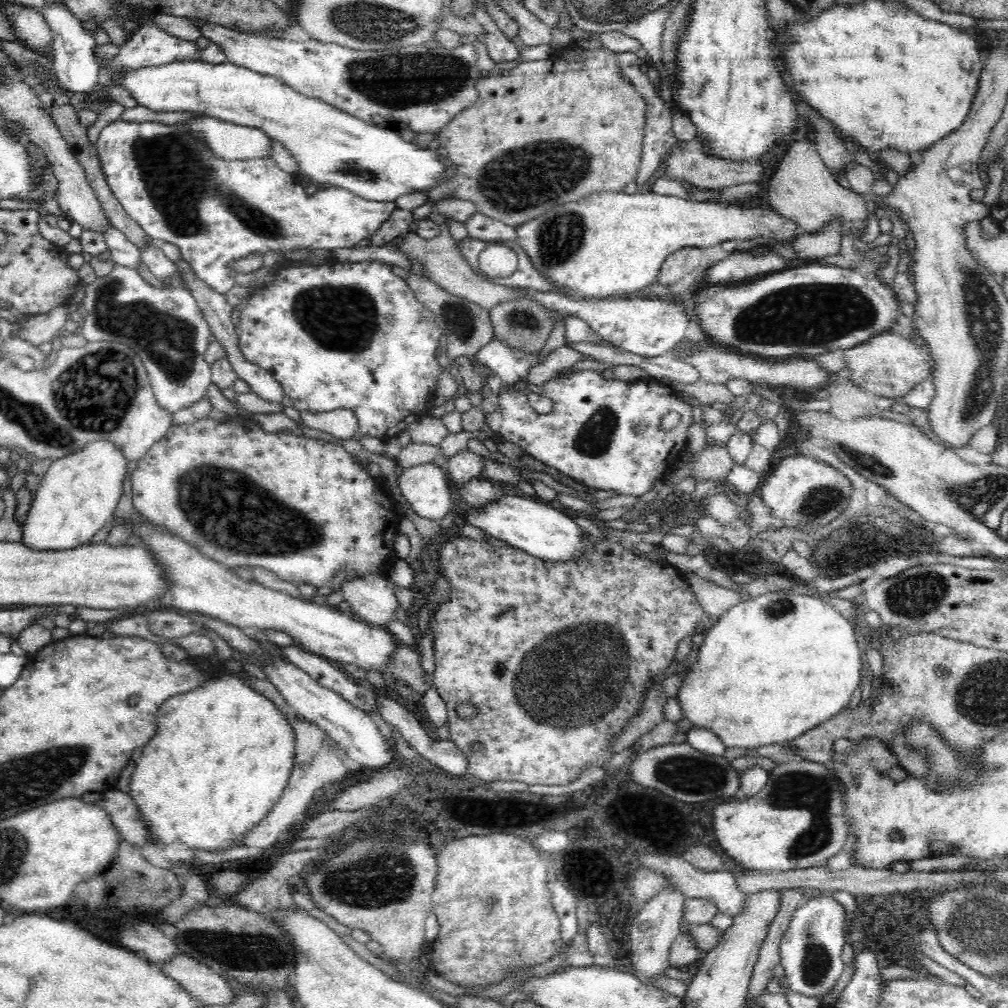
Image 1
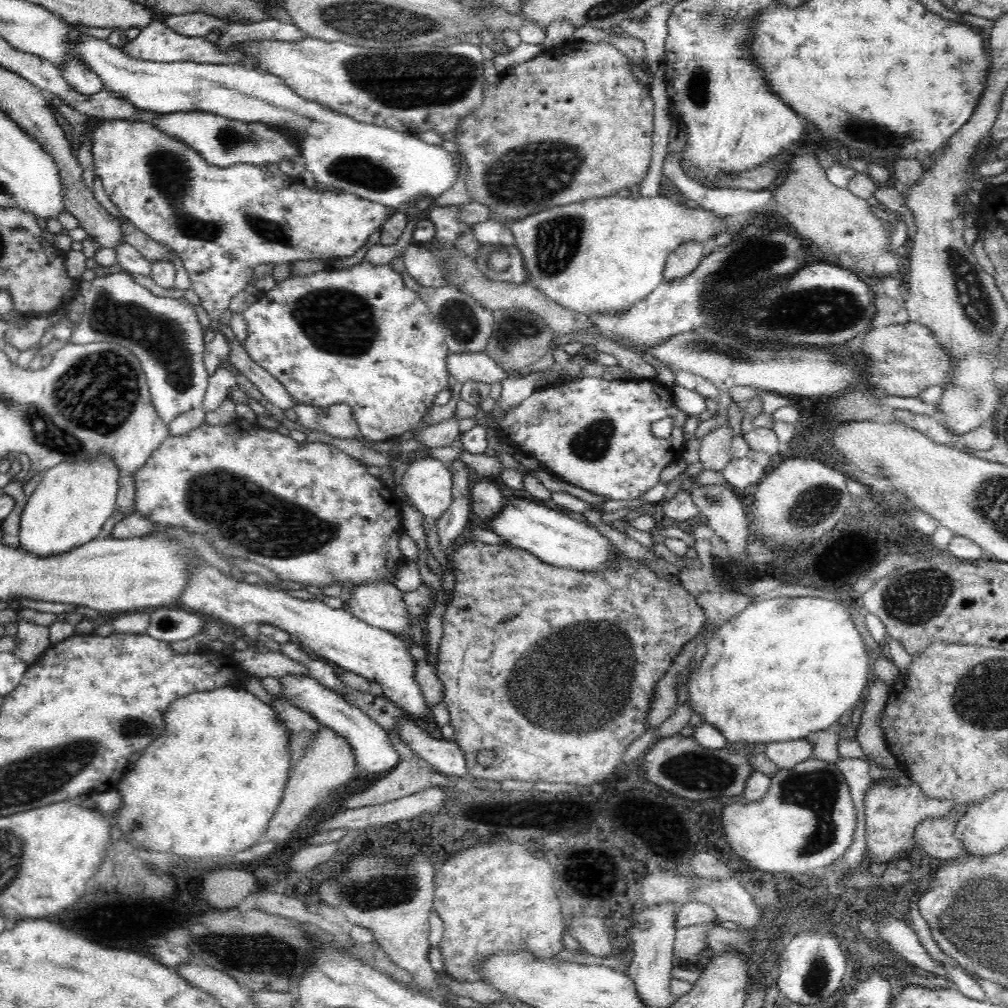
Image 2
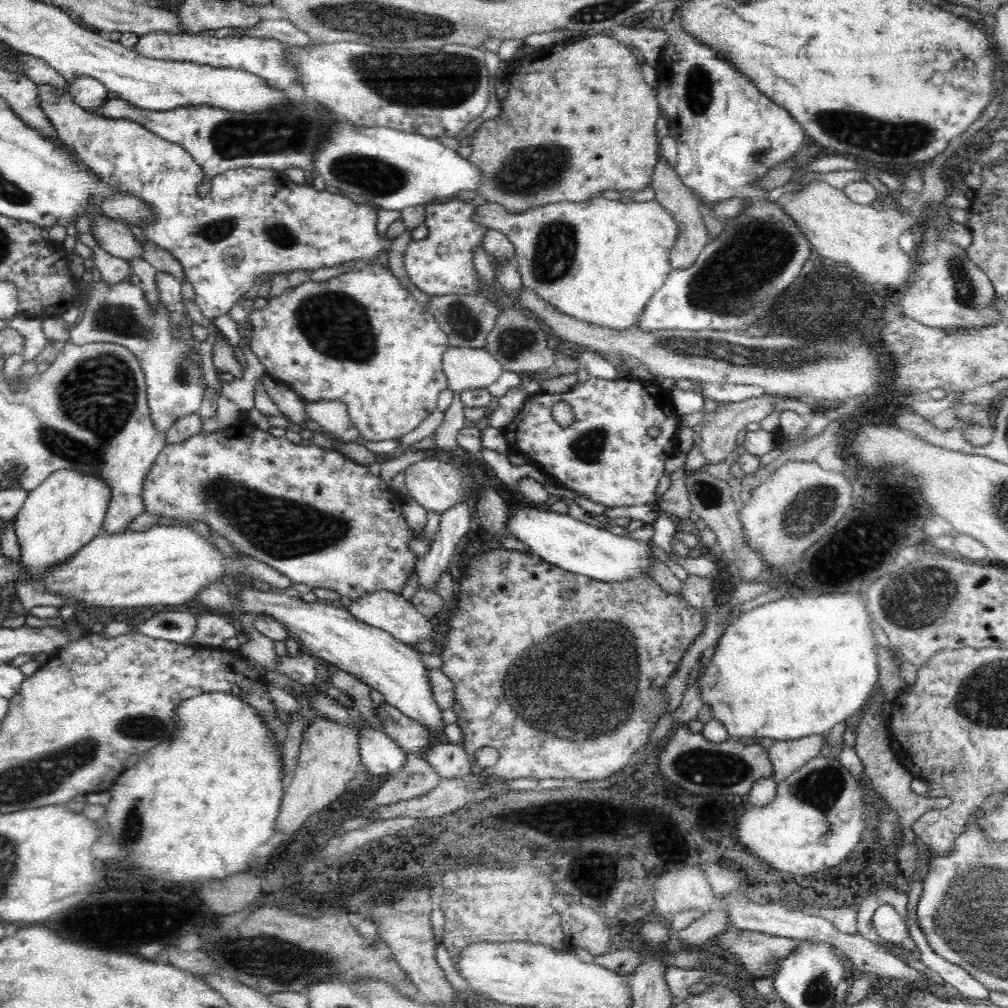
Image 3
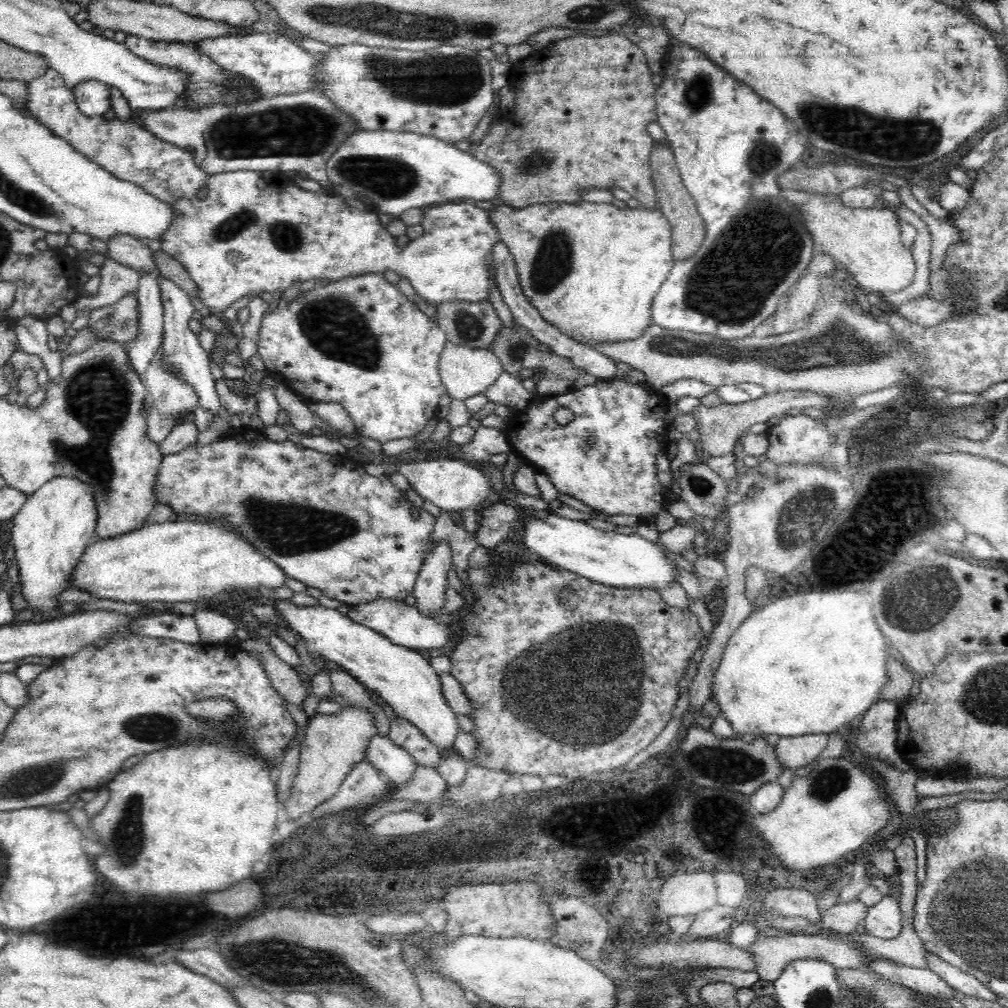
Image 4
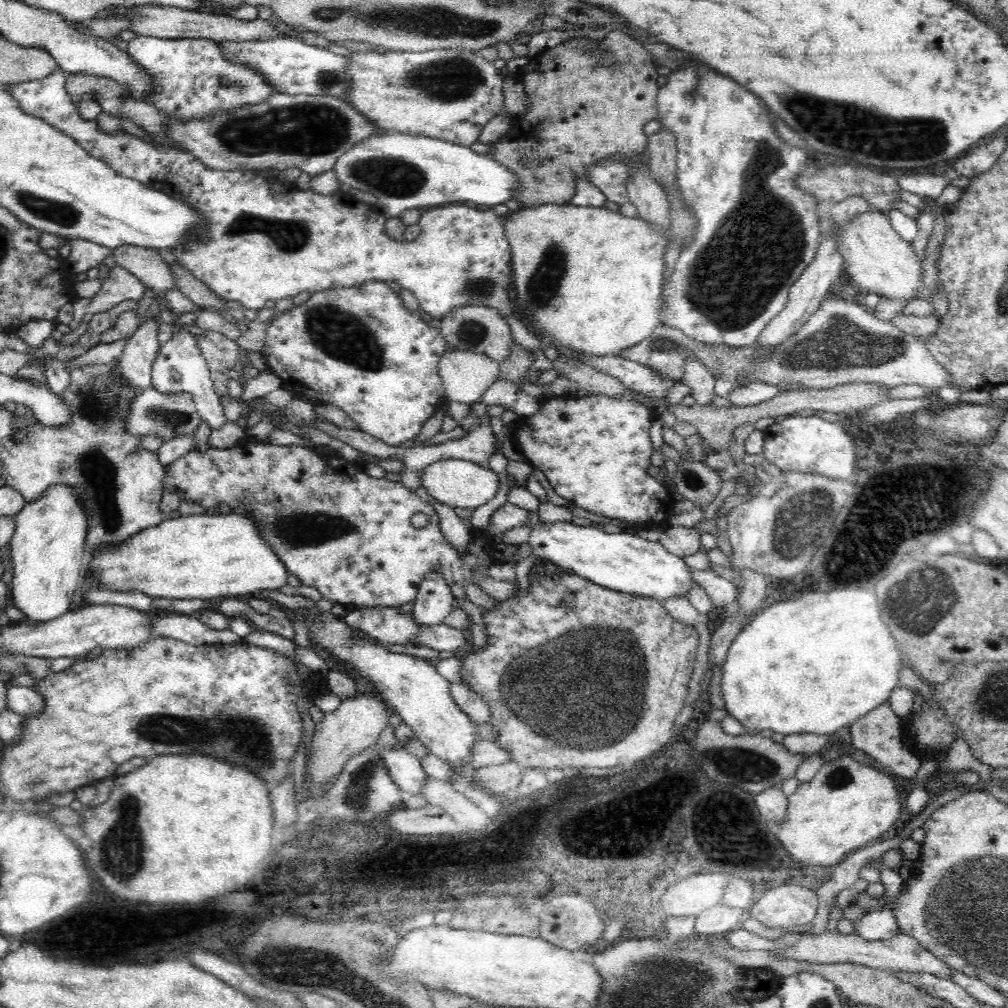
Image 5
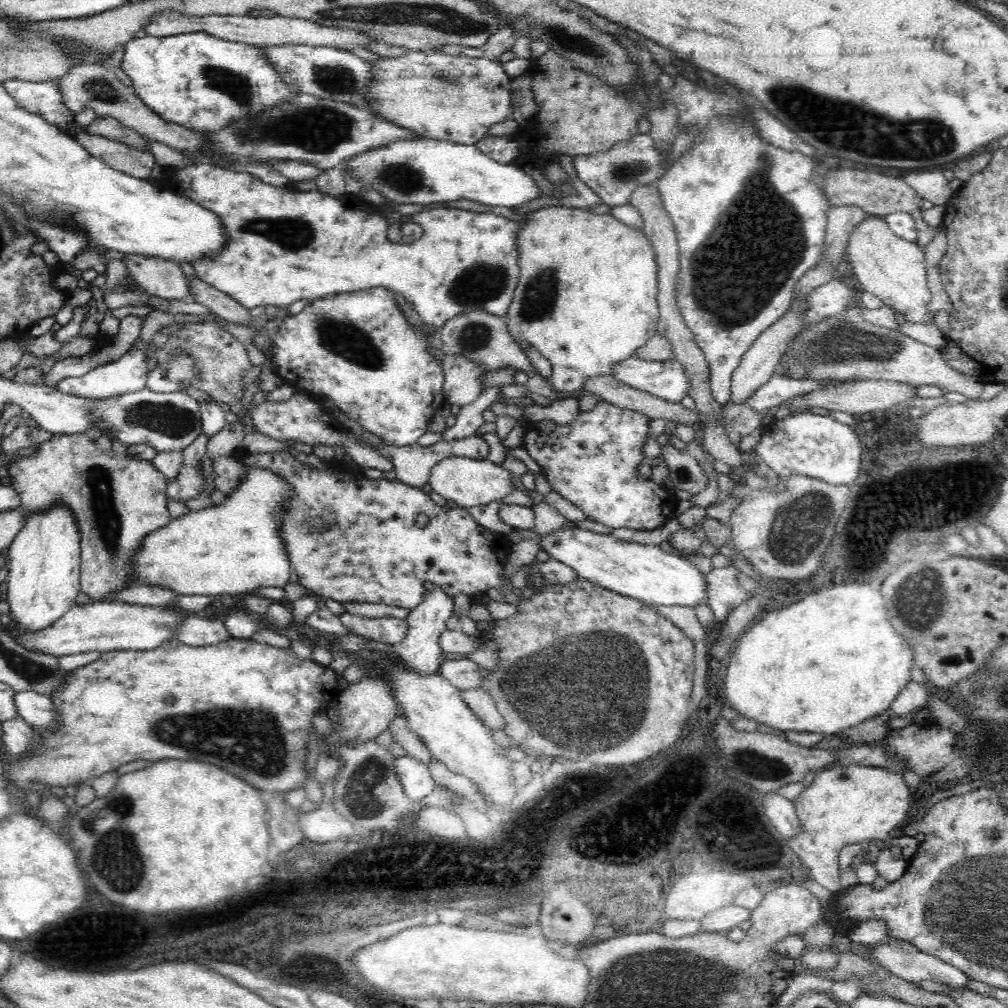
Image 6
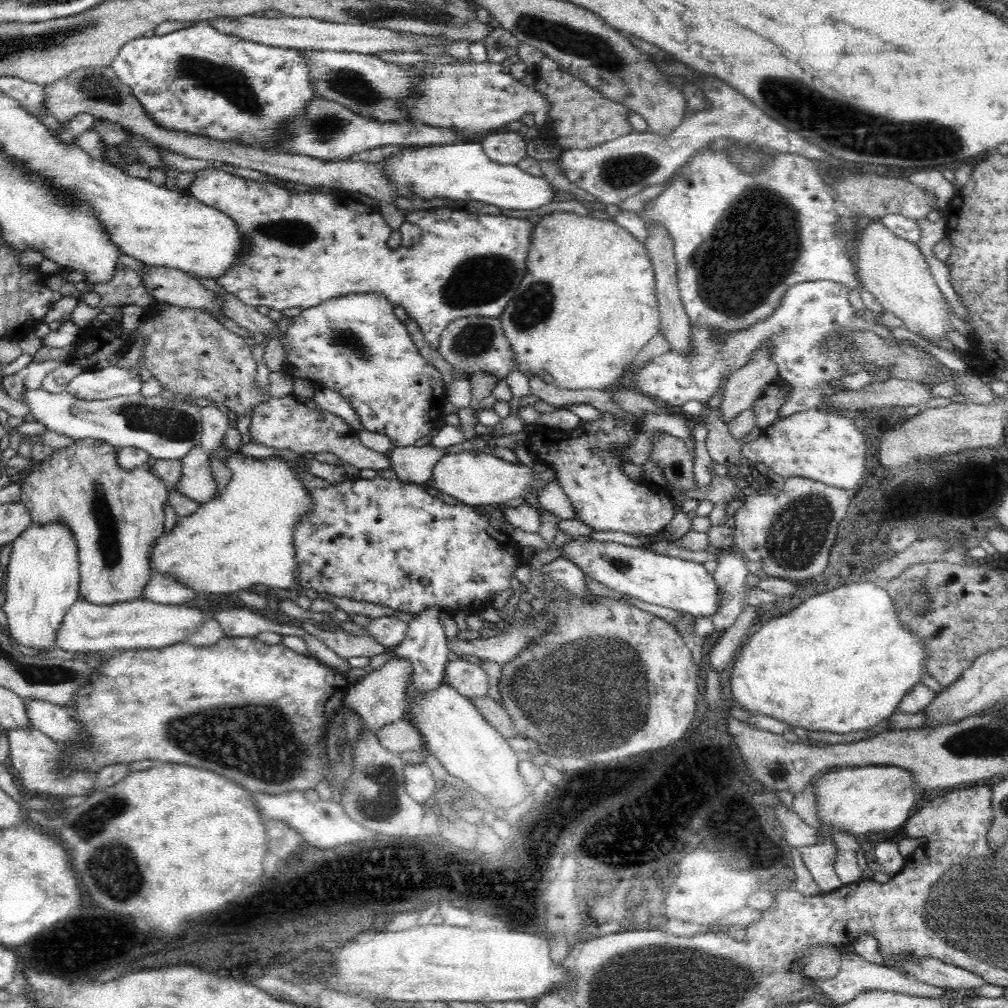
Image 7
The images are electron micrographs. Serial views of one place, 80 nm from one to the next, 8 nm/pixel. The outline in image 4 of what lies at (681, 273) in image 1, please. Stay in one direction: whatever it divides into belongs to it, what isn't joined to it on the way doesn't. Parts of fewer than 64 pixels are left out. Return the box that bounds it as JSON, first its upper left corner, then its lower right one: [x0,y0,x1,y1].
[650,141,706,261]

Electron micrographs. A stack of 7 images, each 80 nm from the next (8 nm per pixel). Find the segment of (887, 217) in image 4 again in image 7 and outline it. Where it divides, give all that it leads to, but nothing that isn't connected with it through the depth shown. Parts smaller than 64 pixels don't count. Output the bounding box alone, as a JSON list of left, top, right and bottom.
[856,220,951,340]

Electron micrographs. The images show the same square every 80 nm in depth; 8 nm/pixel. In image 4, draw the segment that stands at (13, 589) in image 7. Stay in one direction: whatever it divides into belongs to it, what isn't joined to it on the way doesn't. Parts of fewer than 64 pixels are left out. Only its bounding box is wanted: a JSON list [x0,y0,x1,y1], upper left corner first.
[11,476,98,616]

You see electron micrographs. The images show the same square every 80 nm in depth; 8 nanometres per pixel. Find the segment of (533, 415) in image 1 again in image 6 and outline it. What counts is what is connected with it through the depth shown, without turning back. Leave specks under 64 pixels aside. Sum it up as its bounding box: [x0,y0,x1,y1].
[521,400,676,530]

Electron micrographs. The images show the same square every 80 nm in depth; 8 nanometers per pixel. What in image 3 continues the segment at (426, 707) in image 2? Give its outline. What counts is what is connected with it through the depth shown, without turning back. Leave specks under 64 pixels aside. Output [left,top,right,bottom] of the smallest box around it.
[192,582,447,741]

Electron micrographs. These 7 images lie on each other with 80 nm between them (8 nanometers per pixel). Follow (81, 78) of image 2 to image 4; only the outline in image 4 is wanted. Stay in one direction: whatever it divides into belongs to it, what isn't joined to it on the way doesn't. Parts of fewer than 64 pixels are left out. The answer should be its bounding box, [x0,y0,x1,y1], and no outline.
[73,80,112,116]

